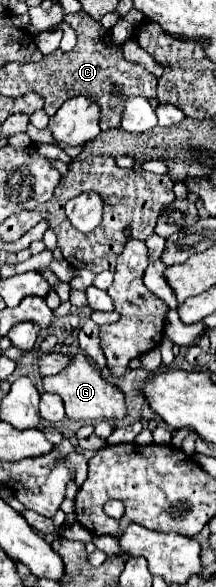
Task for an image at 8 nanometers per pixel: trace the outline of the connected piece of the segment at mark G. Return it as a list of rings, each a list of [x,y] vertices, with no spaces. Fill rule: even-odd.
[[[74,354],[70,364],[62,372],[54,376],[44,376],[42,388],[46,392],[58,394],[64,400],[66,416],[72,420],[118,420],[126,416],[124,394],[108,384],[84,354]]]

